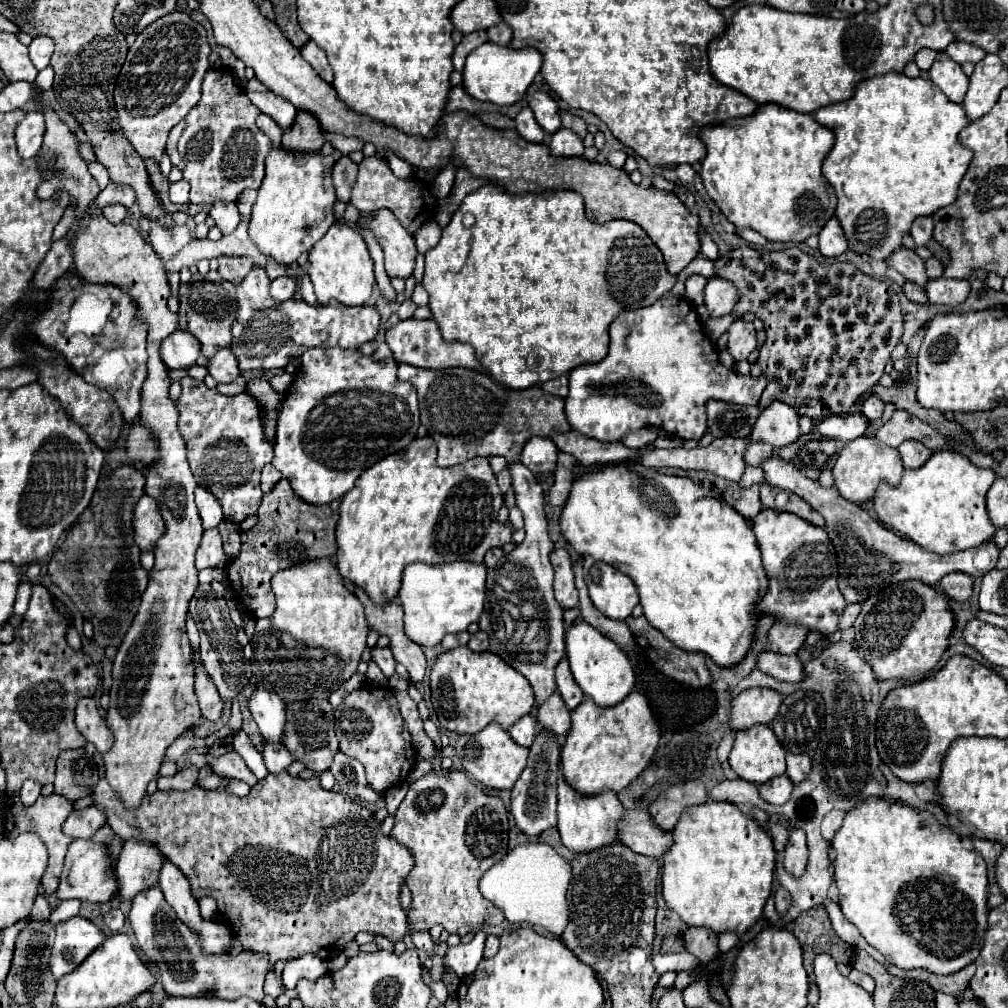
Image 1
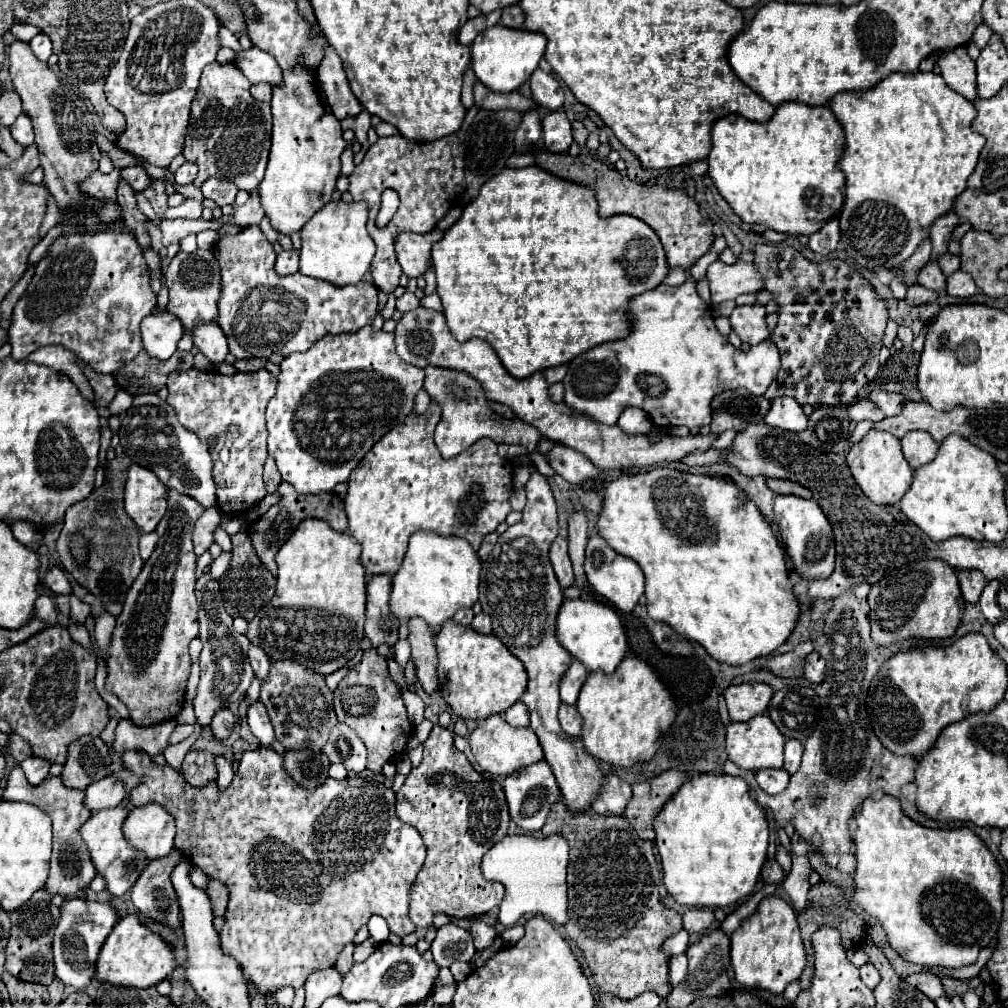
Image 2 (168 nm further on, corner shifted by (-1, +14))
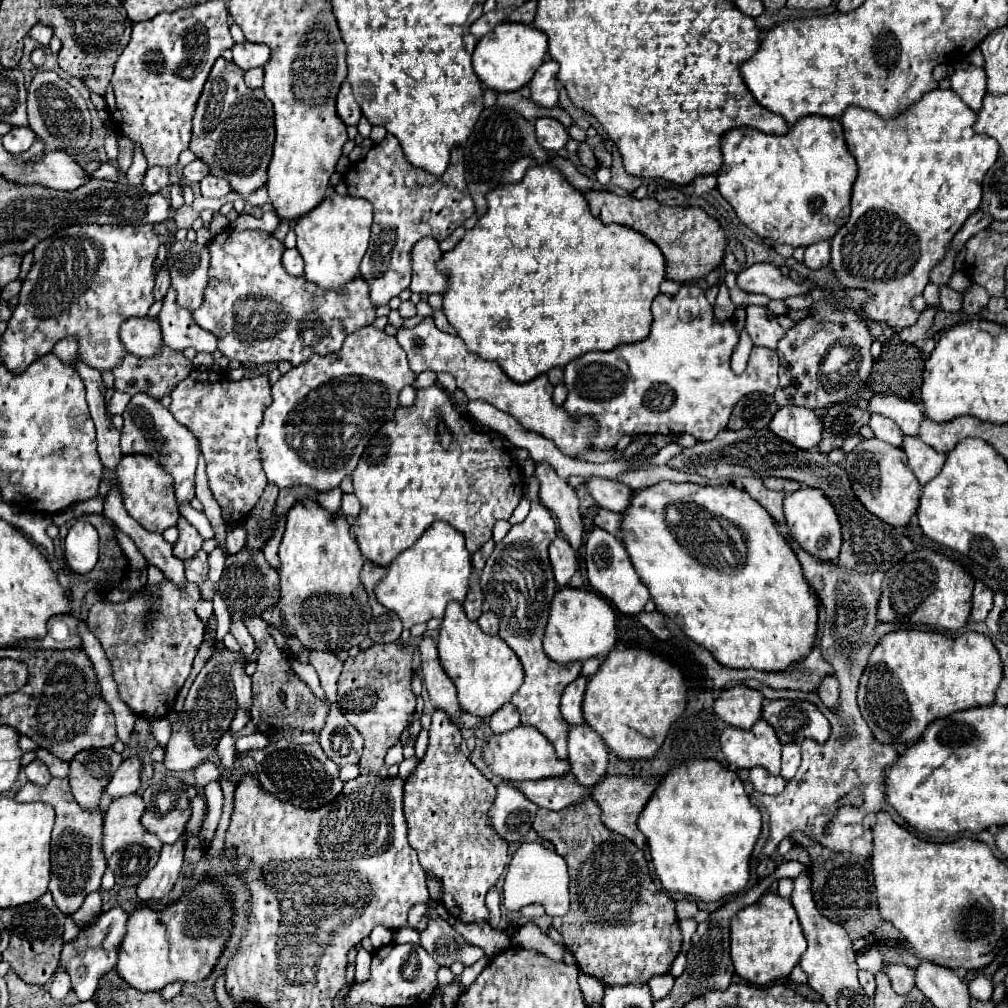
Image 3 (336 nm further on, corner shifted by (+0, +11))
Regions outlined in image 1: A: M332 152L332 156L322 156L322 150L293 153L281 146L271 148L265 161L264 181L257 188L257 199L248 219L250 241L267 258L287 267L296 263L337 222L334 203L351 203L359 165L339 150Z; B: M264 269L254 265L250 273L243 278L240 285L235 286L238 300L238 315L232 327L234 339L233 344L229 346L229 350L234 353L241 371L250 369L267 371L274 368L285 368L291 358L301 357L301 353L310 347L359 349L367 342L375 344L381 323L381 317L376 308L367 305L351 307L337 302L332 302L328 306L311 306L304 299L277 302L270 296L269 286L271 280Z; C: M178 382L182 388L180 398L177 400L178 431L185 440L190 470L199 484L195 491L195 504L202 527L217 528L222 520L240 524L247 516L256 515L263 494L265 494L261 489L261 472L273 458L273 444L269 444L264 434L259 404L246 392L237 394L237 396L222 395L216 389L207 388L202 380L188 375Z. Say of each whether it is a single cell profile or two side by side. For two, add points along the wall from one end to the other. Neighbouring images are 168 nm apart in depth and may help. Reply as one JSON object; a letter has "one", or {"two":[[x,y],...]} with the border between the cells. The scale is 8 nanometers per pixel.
{"A":{"two":[[341,153],[332,163],[330,171],[337,200]]},"B":"one","C":{"two":[[199,485],[208,490],[219,503],[225,519]]}}

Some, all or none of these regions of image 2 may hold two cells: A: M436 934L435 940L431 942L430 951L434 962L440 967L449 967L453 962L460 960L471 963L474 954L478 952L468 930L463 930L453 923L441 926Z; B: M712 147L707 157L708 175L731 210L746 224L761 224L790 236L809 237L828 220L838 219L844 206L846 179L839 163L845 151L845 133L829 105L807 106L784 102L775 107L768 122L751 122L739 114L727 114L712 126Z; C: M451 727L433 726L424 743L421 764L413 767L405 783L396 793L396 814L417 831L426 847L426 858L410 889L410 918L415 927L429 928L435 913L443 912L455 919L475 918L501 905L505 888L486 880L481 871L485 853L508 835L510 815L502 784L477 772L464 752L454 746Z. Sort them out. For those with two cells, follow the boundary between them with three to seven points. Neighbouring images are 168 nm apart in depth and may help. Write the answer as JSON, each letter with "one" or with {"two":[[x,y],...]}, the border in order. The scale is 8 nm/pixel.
{"A":"one","B":"one","C":"one"}

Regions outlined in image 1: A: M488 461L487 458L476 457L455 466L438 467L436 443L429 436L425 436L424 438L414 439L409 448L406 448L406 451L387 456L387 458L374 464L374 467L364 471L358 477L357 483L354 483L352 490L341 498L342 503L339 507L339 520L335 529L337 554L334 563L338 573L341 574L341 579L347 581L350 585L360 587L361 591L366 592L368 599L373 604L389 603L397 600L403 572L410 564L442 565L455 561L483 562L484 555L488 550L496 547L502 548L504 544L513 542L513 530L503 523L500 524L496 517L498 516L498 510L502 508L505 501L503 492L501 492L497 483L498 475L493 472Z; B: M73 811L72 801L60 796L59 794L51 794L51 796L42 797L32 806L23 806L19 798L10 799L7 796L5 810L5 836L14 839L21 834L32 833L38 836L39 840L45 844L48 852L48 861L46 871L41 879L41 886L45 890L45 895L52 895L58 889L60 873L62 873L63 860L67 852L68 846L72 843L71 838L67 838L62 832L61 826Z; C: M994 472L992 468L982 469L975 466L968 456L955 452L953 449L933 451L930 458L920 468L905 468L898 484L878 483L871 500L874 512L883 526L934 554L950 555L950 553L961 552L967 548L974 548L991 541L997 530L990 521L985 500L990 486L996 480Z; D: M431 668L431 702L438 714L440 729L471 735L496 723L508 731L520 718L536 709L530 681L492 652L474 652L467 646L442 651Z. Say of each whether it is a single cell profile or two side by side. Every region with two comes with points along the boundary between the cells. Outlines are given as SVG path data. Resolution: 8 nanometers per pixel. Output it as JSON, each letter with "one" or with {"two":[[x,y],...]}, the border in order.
{"A":"one","B":"one","C":"one","D":"one"}

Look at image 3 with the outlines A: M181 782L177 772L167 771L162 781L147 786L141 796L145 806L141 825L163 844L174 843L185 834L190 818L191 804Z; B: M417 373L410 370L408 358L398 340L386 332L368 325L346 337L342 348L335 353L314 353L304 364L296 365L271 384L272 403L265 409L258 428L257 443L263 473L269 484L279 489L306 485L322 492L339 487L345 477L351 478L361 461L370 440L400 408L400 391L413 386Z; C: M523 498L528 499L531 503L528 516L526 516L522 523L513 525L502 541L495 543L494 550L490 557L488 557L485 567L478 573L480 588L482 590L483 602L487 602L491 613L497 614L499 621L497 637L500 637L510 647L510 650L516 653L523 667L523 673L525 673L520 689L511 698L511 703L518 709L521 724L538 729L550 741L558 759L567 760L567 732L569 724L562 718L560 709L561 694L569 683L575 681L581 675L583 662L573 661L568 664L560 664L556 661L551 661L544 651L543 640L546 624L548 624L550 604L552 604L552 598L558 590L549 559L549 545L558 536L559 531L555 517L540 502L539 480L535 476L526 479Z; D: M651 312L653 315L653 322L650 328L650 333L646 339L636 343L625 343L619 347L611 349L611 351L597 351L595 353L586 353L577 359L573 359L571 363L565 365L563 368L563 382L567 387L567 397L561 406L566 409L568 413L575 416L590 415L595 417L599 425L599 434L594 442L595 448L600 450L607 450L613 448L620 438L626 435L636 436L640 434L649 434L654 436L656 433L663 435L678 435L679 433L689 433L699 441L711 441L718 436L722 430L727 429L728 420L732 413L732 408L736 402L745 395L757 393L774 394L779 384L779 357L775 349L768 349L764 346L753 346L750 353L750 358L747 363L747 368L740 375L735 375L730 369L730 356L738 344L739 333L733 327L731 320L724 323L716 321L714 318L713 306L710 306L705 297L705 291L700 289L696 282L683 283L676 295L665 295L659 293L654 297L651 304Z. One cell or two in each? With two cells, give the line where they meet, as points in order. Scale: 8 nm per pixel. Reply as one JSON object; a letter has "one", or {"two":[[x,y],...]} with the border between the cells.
{"A":"one","B":"one","C":"one","D":"one"}

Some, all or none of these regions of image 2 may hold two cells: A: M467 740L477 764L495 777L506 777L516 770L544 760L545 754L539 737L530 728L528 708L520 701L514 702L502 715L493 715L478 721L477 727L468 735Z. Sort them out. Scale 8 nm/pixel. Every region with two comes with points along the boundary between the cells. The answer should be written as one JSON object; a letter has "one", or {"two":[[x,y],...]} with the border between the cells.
{"A":{"two":[[502,715],[502,718],[511,725],[529,727]]}}

